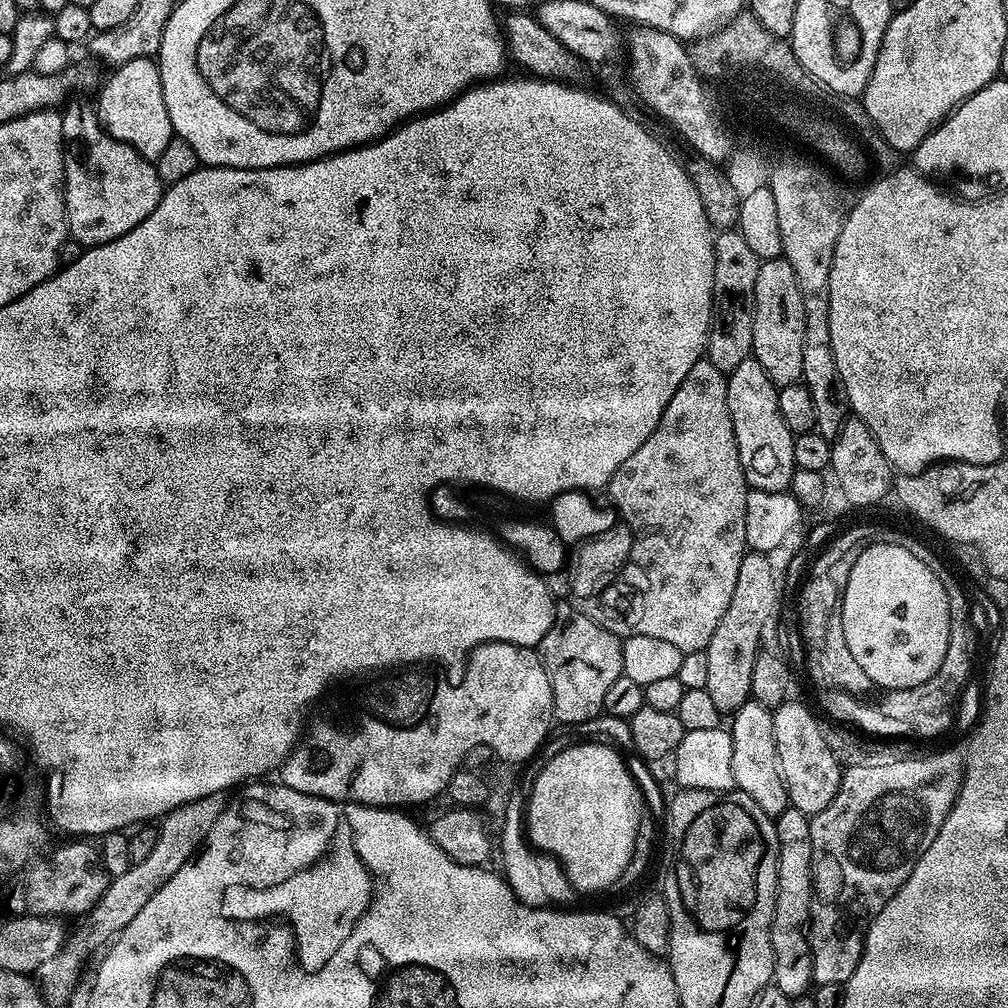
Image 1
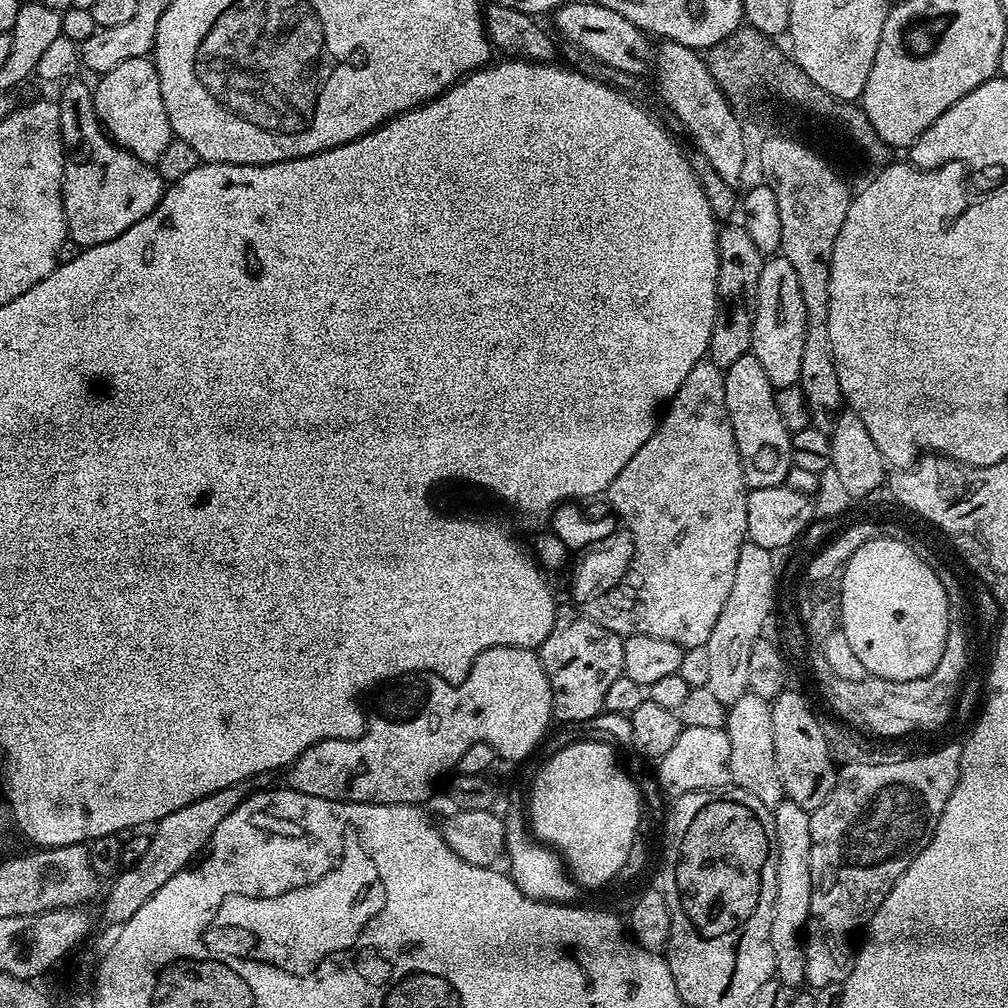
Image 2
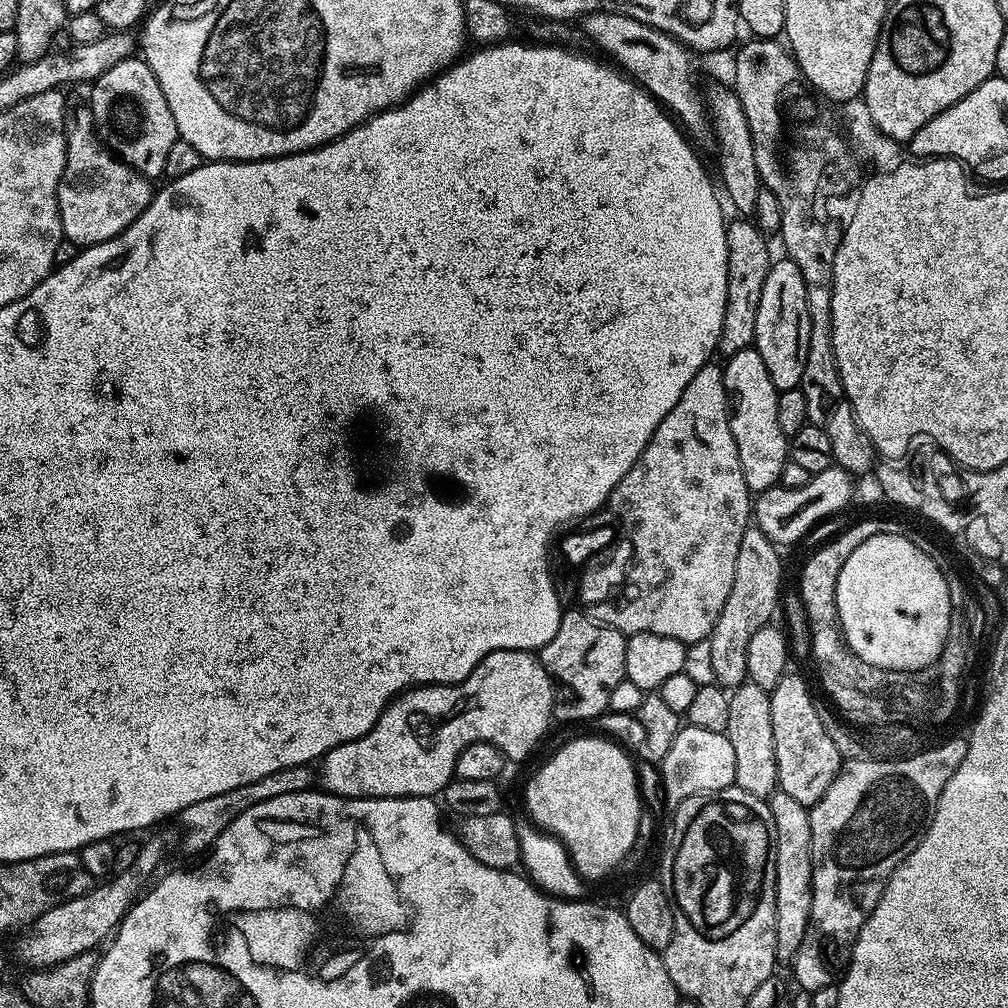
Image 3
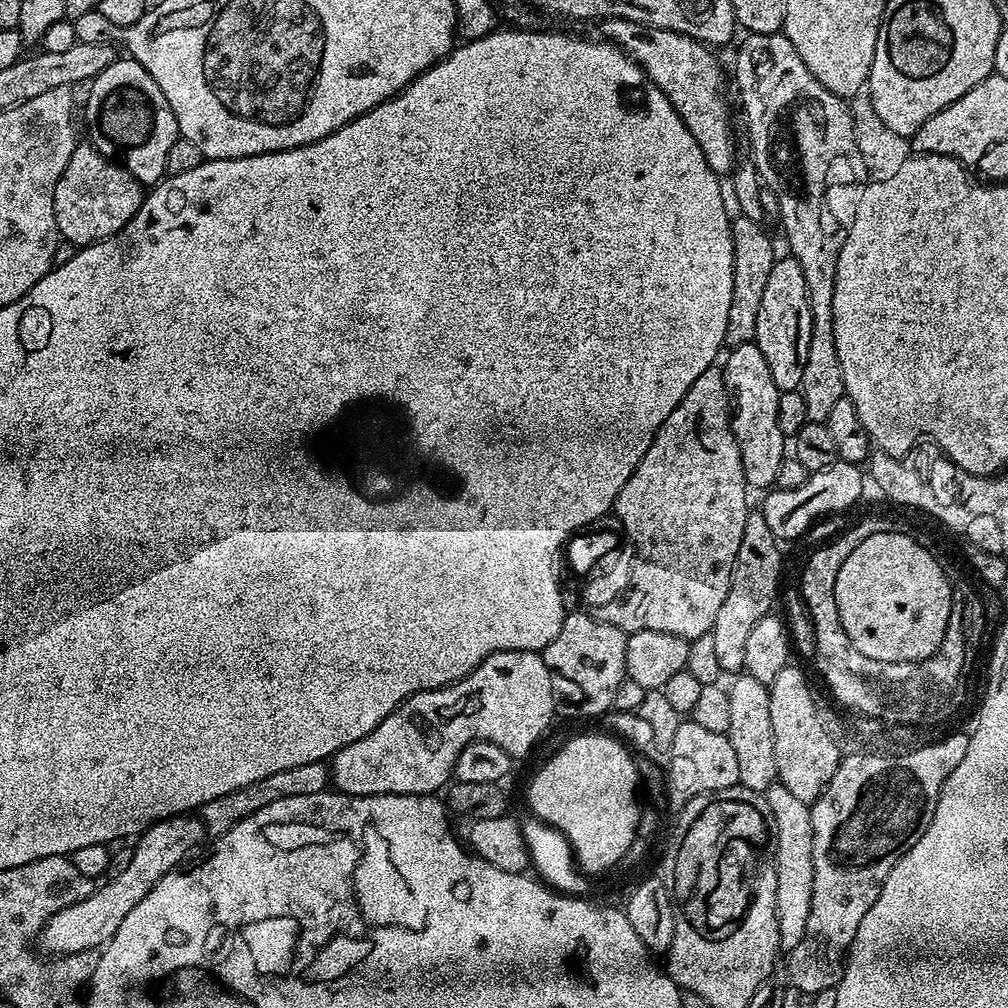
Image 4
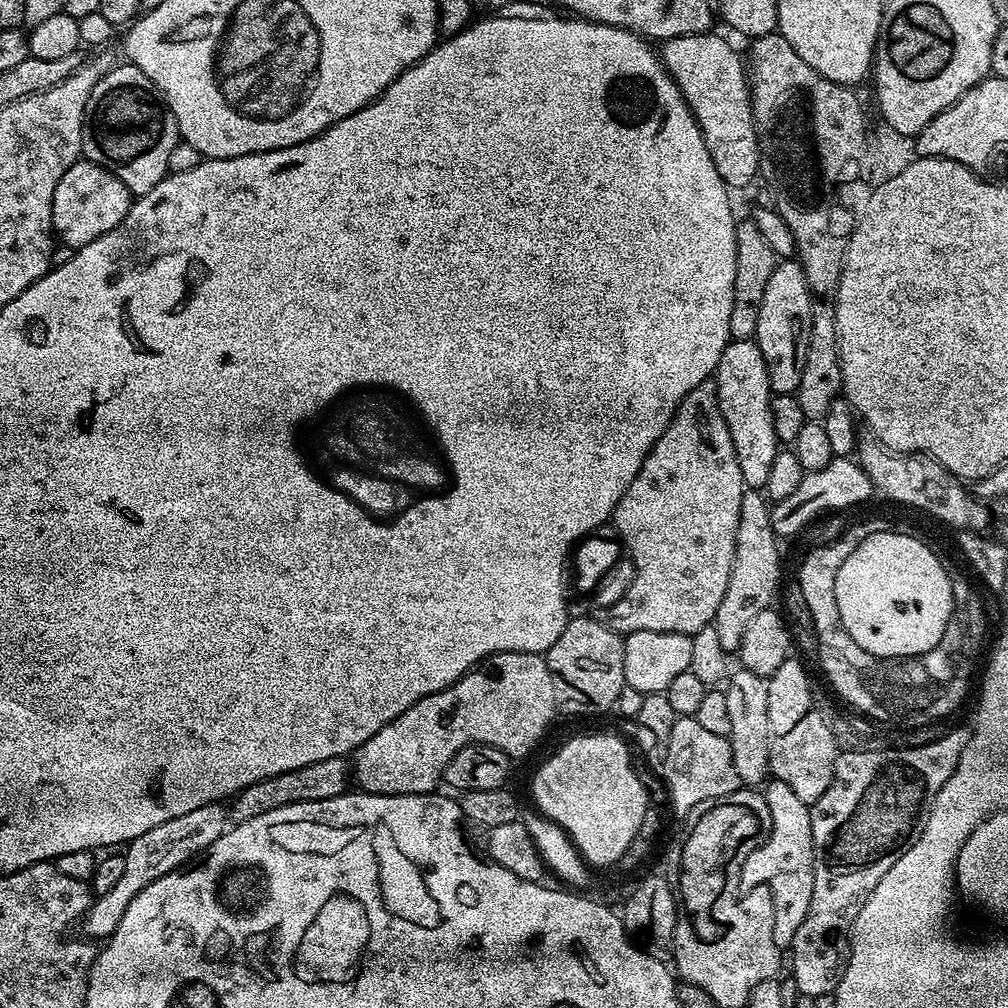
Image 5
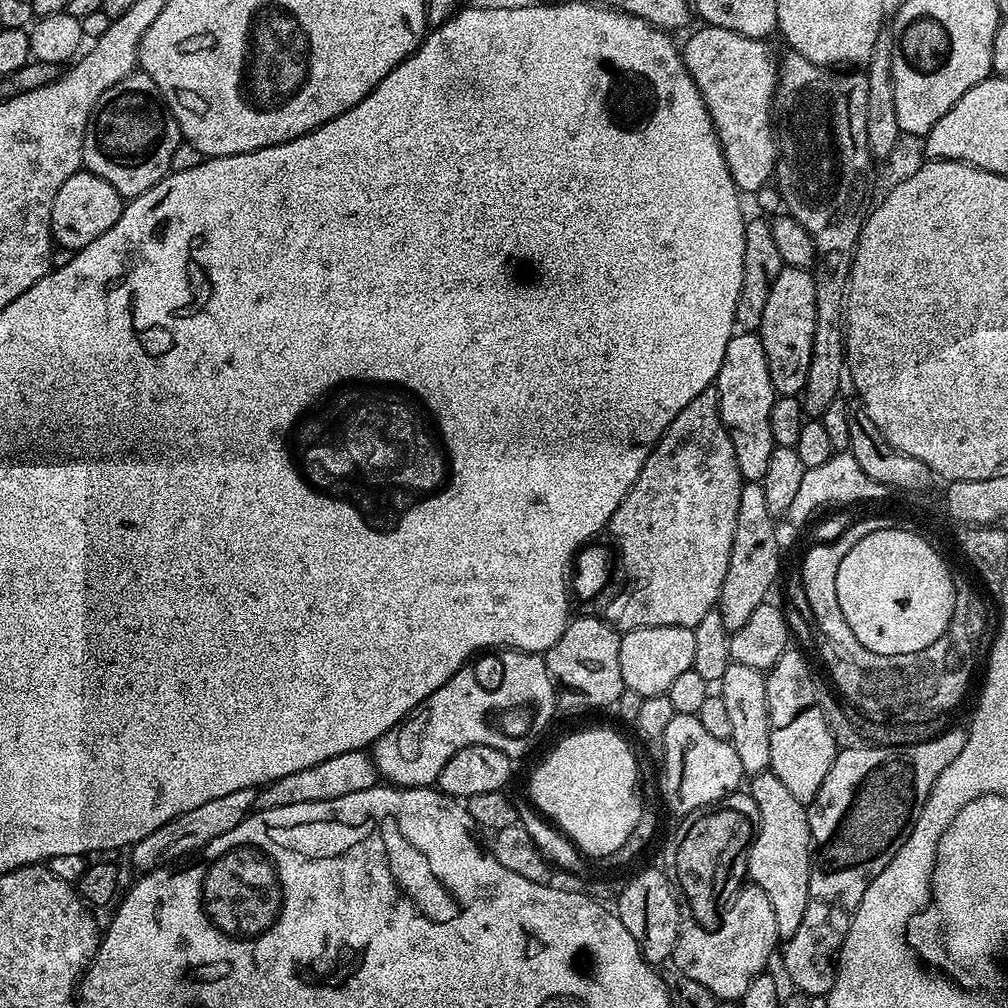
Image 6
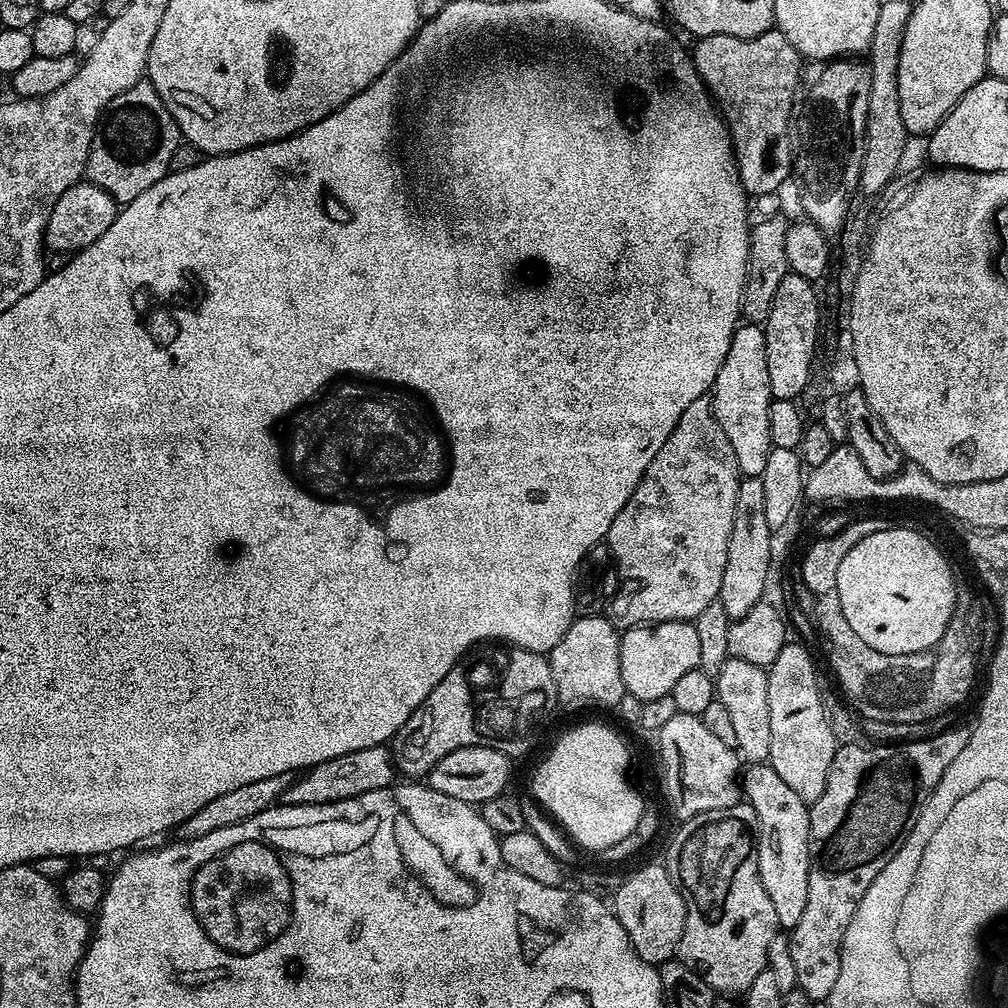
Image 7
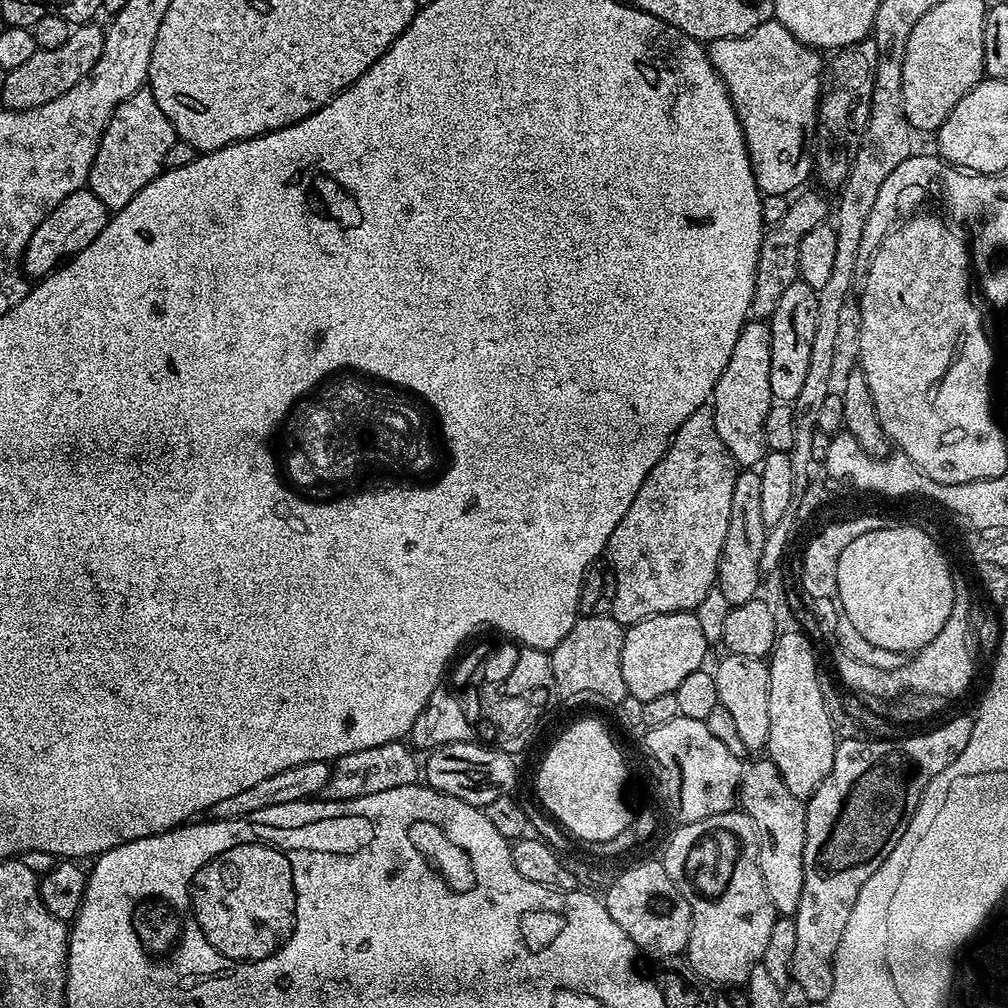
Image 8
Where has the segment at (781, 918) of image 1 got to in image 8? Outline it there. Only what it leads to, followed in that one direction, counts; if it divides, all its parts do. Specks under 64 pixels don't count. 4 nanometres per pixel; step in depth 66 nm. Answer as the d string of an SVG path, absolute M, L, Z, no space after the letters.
M767 758L745 763L740 774L739 807L756 824L760 839L760 869L766 882L768 900L781 917L795 917L802 898L804 881L804 847L806 846L806 804L786 787L786 782Z

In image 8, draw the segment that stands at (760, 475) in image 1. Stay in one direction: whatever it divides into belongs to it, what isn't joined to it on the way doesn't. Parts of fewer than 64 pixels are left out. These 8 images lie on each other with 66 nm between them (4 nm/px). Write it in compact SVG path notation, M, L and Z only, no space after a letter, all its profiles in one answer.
M755 318L745 320L738 342L734 342L730 362L726 362L726 370L722 370L722 378L718 378L712 391L710 411L718 438L722 438L726 450L730 450L733 460L744 470L755 469L763 461L768 447L764 427L766 414L770 414L770 406L774 402L770 390L771 353L771 323Z

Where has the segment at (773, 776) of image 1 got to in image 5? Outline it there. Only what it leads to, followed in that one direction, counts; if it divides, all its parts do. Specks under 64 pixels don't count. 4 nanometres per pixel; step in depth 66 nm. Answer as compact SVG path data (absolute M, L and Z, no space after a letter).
M745 670L733 671L723 689L730 710L730 734L734 754L734 770L738 770L741 785L760 786L769 779L770 714L768 713L768 681L763 676Z

